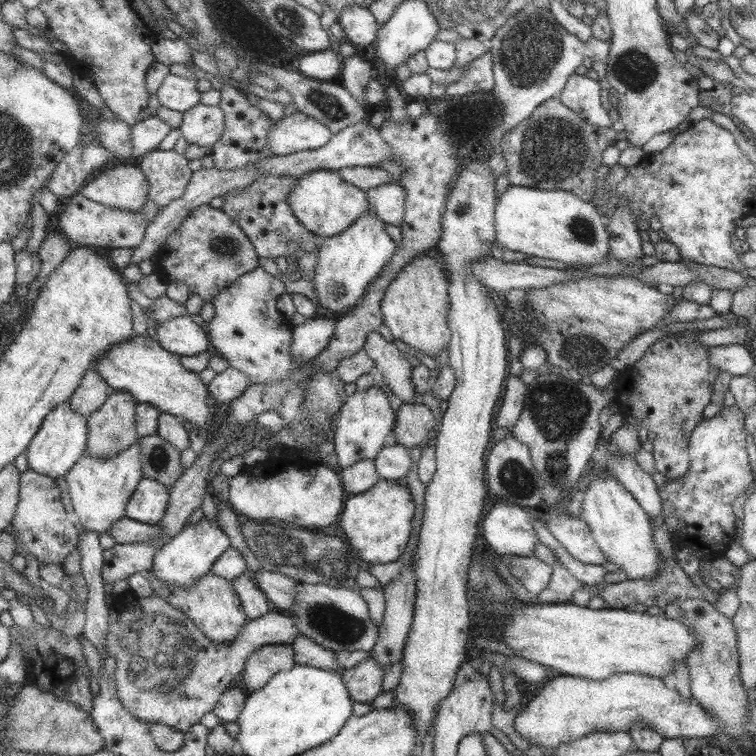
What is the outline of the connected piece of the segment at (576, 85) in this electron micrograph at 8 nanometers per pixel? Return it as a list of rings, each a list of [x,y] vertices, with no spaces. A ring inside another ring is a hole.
[[[574,75],[567,80],[558,99],[587,124],[606,128],[611,126],[611,120],[601,107],[599,90],[601,90],[599,82],[584,75]]]

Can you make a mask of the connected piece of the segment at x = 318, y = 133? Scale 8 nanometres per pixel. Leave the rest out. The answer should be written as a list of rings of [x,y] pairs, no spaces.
[[[296,111],[272,122],[267,133],[267,148],[277,156],[309,151],[328,144],[332,135],[321,121]]]

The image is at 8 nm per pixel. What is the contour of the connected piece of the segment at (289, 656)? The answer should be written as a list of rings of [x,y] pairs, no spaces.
[[[270,644],[258,647],[245,662],[236,685],[246,693],[264,688],[279,671],[294,666],[294,651],[289,644]]]

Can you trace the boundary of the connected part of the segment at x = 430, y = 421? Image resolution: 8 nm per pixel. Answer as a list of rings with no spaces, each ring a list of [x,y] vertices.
[[[420,402],[399,403],[396,417],[389,443],[404,450],[421,445],[435,424],[431,410]]]

